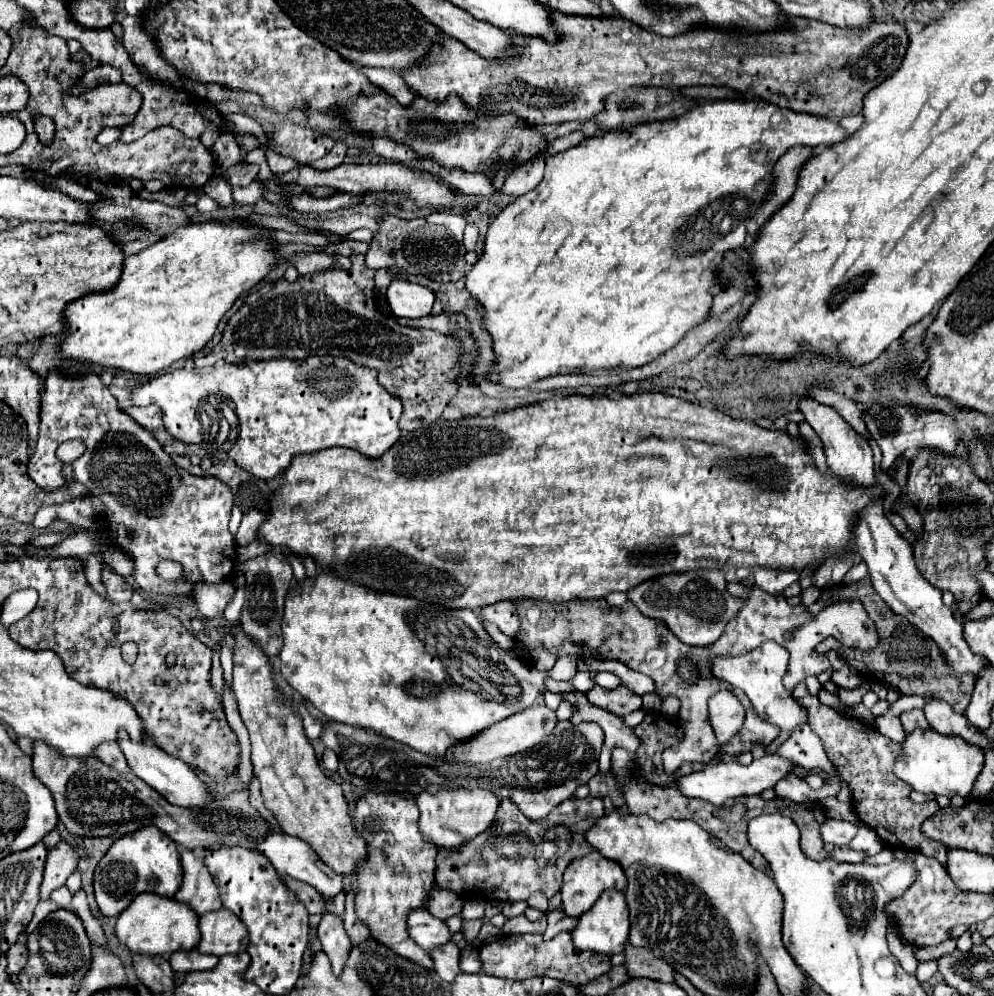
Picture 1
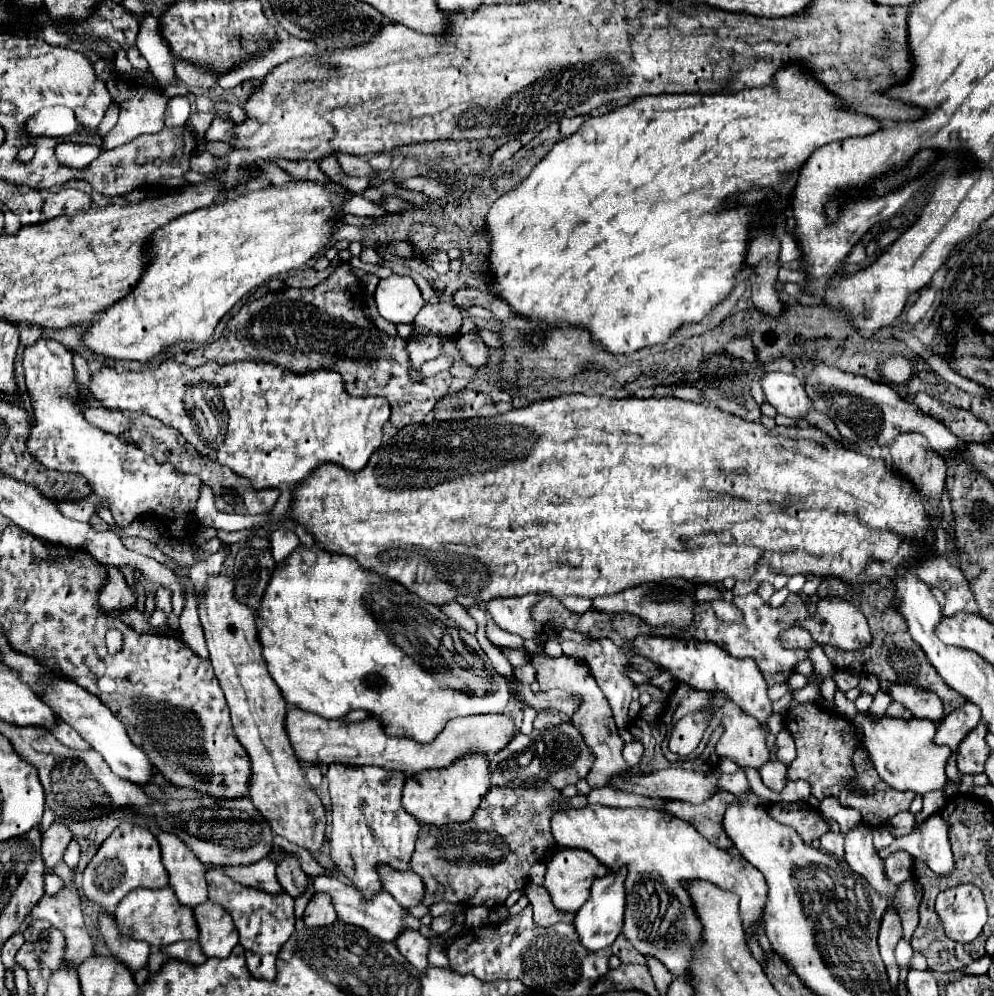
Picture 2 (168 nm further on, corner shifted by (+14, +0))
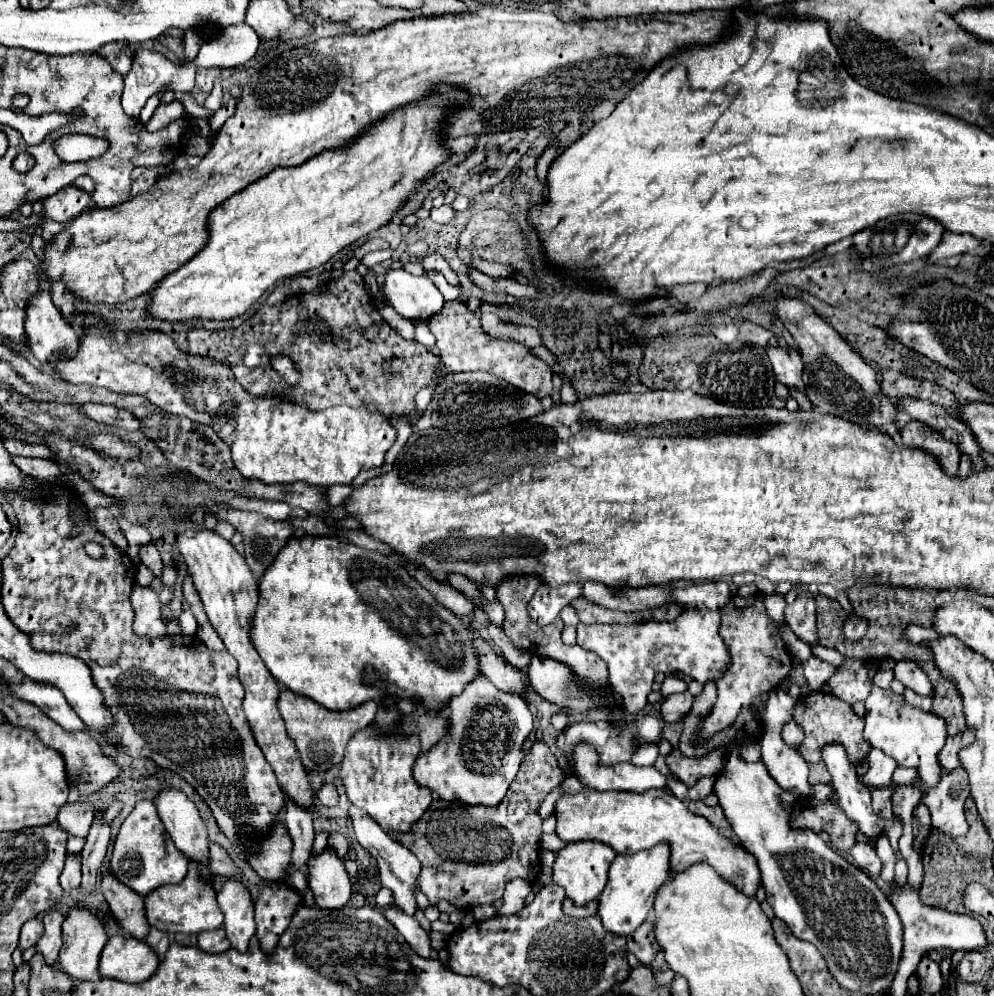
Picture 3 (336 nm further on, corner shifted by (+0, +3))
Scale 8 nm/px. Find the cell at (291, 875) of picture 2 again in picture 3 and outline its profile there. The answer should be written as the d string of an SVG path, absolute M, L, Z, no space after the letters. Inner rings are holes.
M286 796L286 814L284 814L284 822L288 828L288 834L292 836L294 842L294 850L292 850L292 866L294 868L306 868L306 856L314 844L314 826L312 826L312 814L292 802Z

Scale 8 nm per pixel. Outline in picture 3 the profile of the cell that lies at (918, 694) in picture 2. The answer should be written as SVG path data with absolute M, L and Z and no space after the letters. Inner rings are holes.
M898 660L894 666L894 676L900 680L906 688L914 690L920 696L932 696L932 684L924 670L912 662L912 660Z

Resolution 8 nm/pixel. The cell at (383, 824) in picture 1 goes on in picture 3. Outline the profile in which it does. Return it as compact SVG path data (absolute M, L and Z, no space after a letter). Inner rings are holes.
M392 696L380 700L376 728L364 728L364 732L356 732L356 736L352 736L340 768L340 780L344 782L350 802L364 808L384 832L408 832L412 822L416 822L434 800L432 792L428 792L428 788L420 788L412 776L412 764L422 752L416 736L412 736L412 740L388 738L388 730L392 730L390 726L396 724L400 716L402 714L396 710L396 700Z

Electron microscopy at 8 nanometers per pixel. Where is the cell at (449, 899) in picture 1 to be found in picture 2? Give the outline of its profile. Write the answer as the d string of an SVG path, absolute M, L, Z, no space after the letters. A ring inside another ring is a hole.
M382 867L380 879L382 879L384 891L388 891L402 907L410 909L422 903L422 895L426 889L422 887L422 879L418 879L418 875L412 869L402 873L390 867Z

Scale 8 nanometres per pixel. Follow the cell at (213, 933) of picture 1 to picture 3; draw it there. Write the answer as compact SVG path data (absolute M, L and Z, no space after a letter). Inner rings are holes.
M228 880L218 892L218 906L224 912L224 928L232 948L246 952L248 942L256 932L254 900L248 888L238 880Z

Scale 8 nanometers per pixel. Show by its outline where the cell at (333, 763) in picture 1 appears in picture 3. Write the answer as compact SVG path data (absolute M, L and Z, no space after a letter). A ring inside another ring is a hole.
M324 784L322 790L318 792L318 798L320 798L320 802L322 802L326 808L336 808L336 806L338 806L336 786L334 786L334 784Z

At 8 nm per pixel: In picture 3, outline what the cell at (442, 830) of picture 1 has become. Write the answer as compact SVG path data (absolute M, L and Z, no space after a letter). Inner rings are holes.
M478 676L470 680L460 696L452 696L446 704L450 714L448 736L432 752L422 752L412 766L414 778L418 784L430 788L436 798L446 802L462 804L482 804L496 806L504 798L510 782L516 778L522 748L532 732L534 716L528 710L528 704L520 694L500 692L494 684Z

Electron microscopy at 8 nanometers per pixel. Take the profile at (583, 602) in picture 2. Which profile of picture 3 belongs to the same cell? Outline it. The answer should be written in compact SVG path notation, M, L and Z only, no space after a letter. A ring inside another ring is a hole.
M542 584L530 600L528 612L534 620L540 620L540 626L546 626L558 618L564 606L582 596L580 590L582 586L578 584L566 584L558 588L548 588L548 584Z

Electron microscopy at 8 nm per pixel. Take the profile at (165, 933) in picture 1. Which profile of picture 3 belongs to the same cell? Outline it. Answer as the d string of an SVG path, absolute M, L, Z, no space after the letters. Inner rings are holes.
M190 864L186 878L180 884L166 884L150 892L146 898L146 916L150 926L162 932L184 932L184 934L198 934L204 930L216 930L222 926L224 914L216 904L216 892L210 884L200 880L200 872L194 864Z

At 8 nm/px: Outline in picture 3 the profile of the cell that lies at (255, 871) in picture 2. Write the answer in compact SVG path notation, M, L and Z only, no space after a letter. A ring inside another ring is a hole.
M210 842L208 868L210 868L214 874L220 874L220 876L236 876L236 874L238 874L238 868L236 868L236 864L230 860L228 852L226 852L222 846L214 844L214 842Z

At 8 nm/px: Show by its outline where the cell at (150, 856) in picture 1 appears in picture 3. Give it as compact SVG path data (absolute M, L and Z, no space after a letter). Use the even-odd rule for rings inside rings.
M140 800L124 820L116 836L114 852L110 856L110 870L120 882L130 886L140 896L150 894L158 886L178 884L180 880L184 880L188 858L172 844L172 838L168 836L162 820L156 814L156 806L150 800Z

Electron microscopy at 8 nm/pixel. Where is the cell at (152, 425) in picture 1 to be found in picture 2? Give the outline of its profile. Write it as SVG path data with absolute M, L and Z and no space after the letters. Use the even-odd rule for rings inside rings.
M102 407L86 409L86 419L92 425L114 435L124 435L124 431L128 431L130 427L130 413L108 411Z

